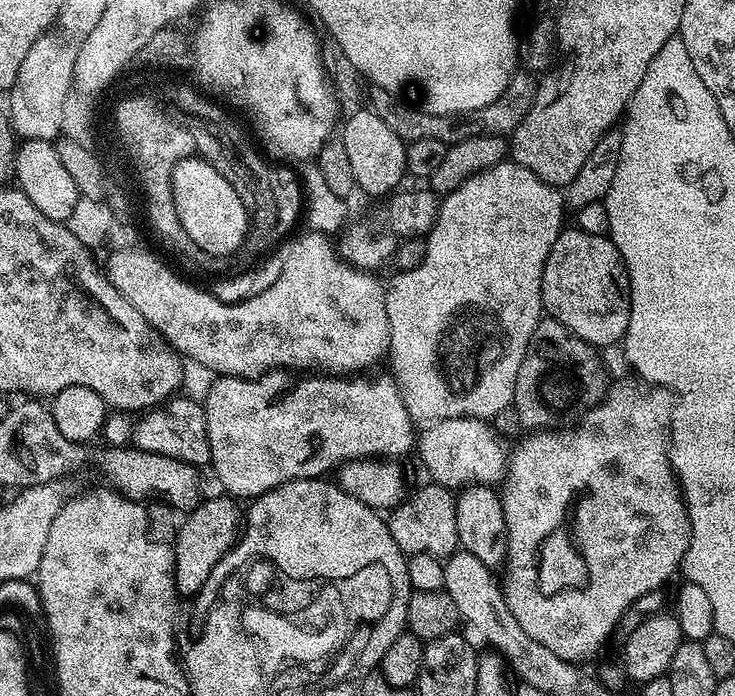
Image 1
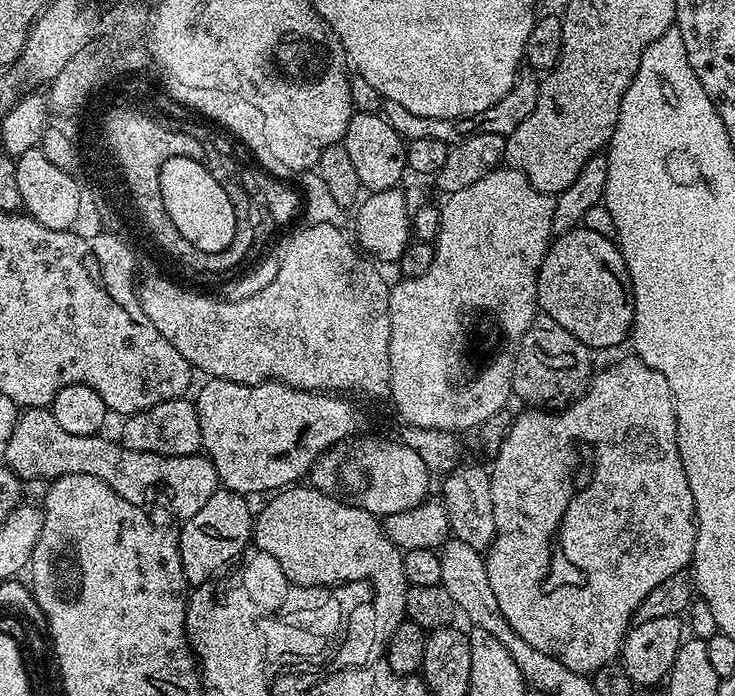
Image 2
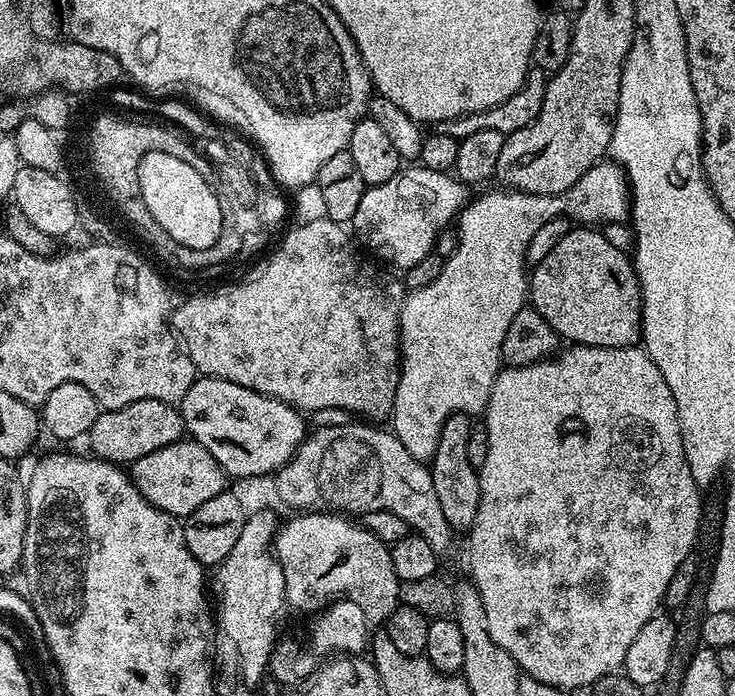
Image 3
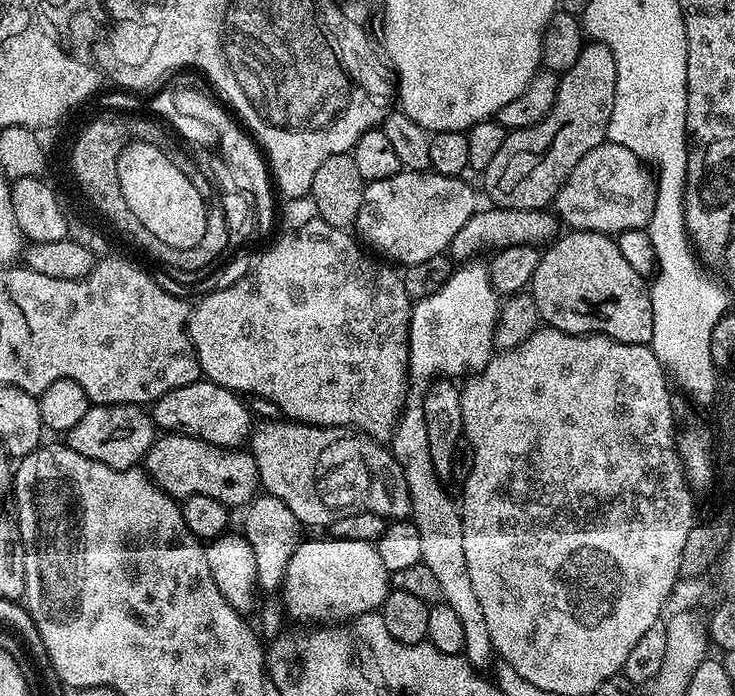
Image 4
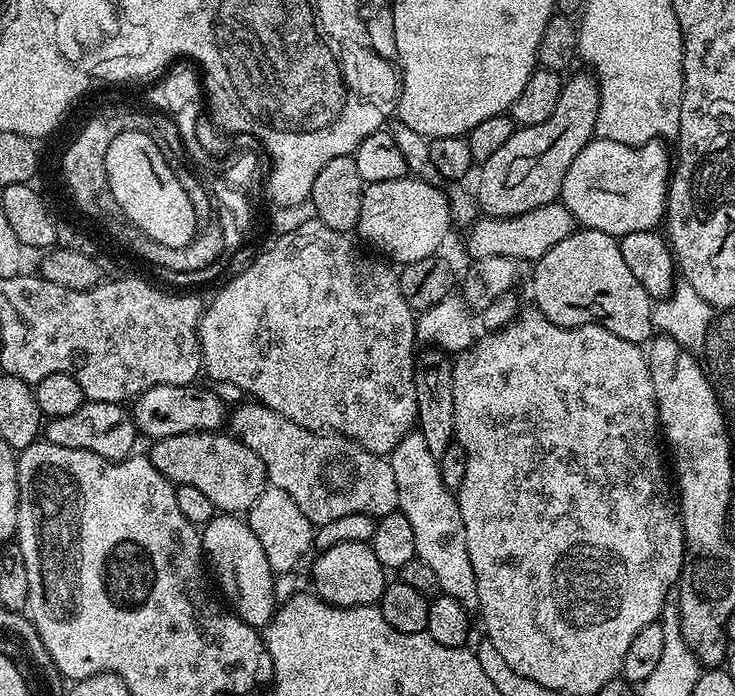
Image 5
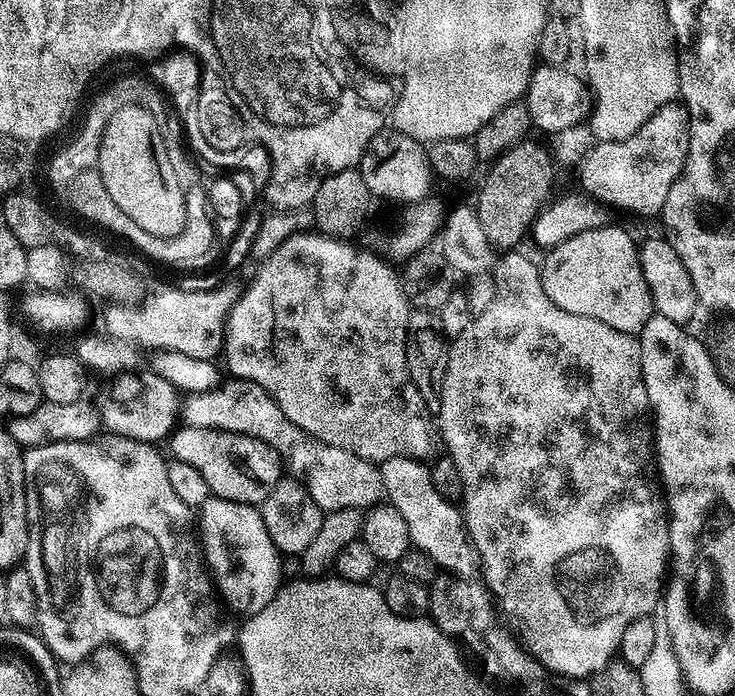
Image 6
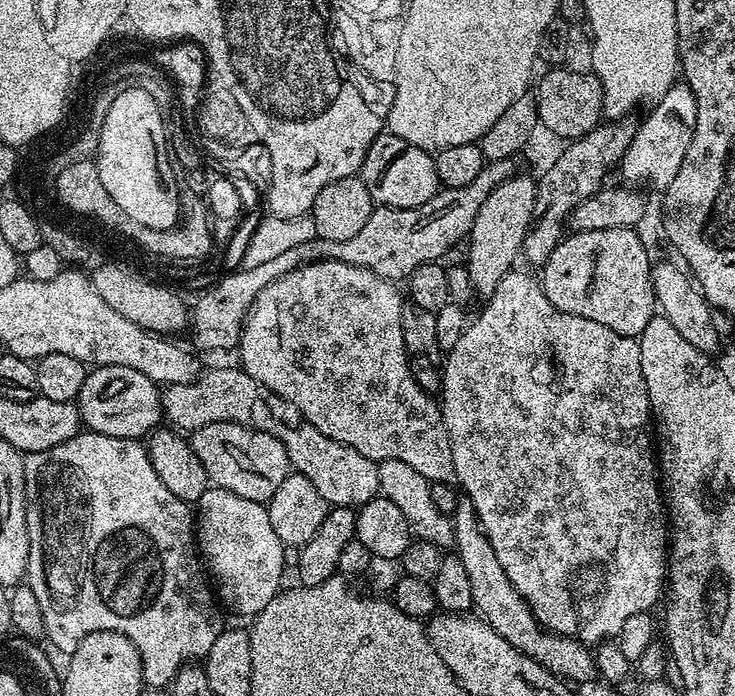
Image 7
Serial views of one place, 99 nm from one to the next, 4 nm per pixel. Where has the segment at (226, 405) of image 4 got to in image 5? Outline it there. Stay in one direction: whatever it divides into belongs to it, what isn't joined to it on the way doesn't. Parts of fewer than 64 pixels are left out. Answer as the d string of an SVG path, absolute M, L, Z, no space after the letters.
M154 386L136 397L130 411L136 431L141 437L149 436L155 442L187 432L215 432L226 424L226 405L212 393L211 387L197 386Z

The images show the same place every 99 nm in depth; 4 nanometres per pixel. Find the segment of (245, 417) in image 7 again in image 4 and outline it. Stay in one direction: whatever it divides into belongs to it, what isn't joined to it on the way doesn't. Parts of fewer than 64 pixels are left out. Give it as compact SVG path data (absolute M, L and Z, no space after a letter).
M280 418L277 424L264 424L261 428L259 425L253 431L250 451L258 466L260 488L267 495L282 498L301 525L313 524L316 528L327 529L338 522L338 518L363 512L378 514L389 521L406 520L412 515L412 498L402 466L381 441L355 428L321 428L319 424L302 424Z

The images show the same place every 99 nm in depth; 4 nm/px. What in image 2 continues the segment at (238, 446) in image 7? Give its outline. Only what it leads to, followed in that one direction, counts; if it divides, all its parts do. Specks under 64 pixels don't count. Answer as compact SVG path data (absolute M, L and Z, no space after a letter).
M26 408L21 411L18 422L14 426L14 432L10 434L10 438L2 446L3 463L11 468L13 474L20 477L21 481L28 480L44 480L43 482L51 482L57 480L60 476L69 476L70 474L90 474L94 478L98 478L102 482L106 482L106 486L110 486L110 490L114 490L122 498L126 498L126 502L138 504L141 506L149 506L153 504L156 508L165 508L172 516L177 516L177 521L183 522L190 519L194 514L198 514L198 510L202 510L202 506L206 506L206 501L210 499L210 494L214 494L216 489L221 487L220 475L216 472L216 468L212 465L212 461L207 455L197 454L195 456L167 456L166 454L154 454L153 452L143 452L142 450L130 450L121 444L119 440L108 440L105 436L99 434L94 436L83 436L82 434L69 434L66 430L62 430L62 426L58 426L58 422L54 422L54 414L48 408Z

